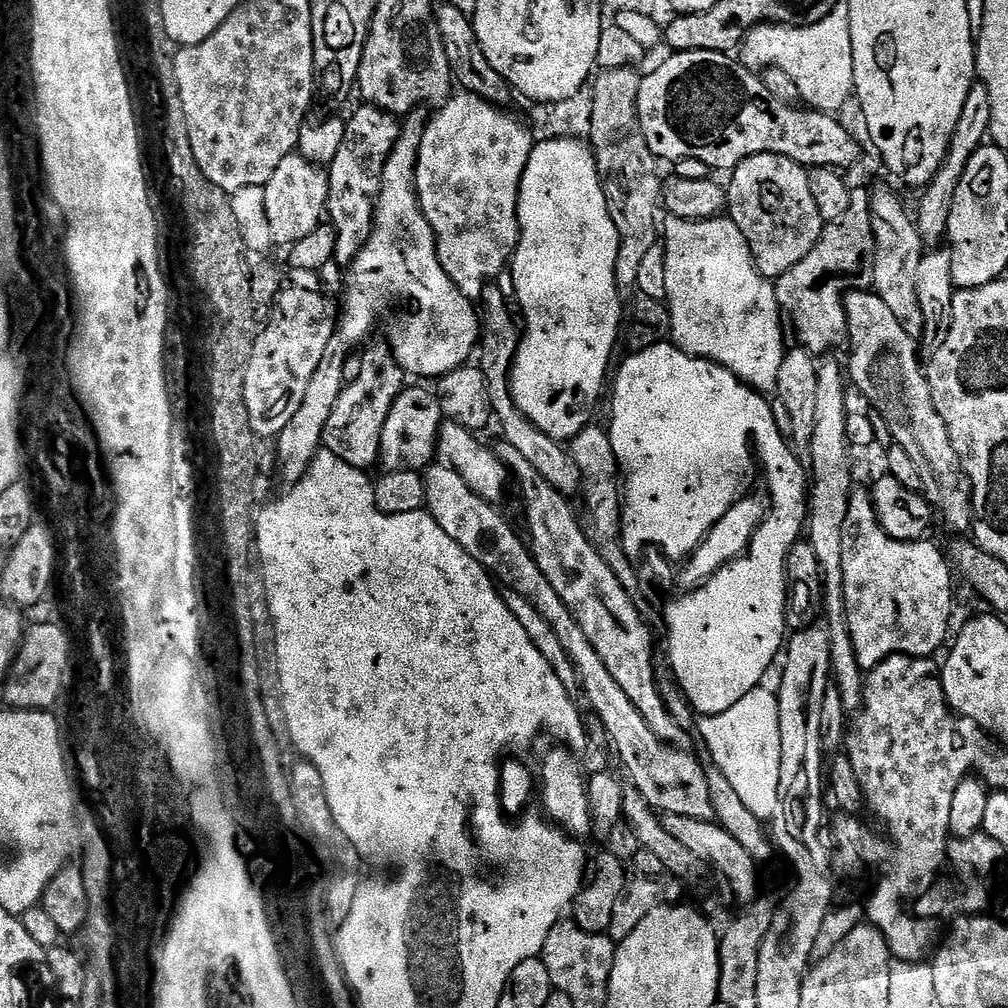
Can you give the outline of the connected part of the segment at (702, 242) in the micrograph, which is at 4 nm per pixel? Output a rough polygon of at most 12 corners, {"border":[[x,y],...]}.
{"border":[[668,216],[670,336],[761,394],[786,351],[730,218]]}

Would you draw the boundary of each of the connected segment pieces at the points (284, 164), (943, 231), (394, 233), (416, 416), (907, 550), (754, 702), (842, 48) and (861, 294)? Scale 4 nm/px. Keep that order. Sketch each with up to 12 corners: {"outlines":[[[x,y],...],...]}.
{"outlines":[[[282,158],[263,187],[273,245],[306,238],[326,216],[328,173]],[[973,83],[939,170],[914,208],[925,249],[945,243],[954,194],[990,130],[990,90]],[[430,112],[403,117],[336,333],[274,444],[297,484],[343,364],[381,324],[405,373],[473,359],[482,316],[416,197]],[[405,387],[386,418],[379,463],[420,472],[445,419],[431,387]],[[857,487],[842,576],[860,667],[931,657],[952,620],[952,572],[899,540]],[[758,686],[699,722],[718,770],[762,821],[780,805],[778,698]],[[850,6],[813,24],[760,24],[738,49],[786,70],[809,109],[853,99]],[[875,291],[847,293],[851,383],[916,443],[939,515],[974,524],[972,484],[917,337]]]}

